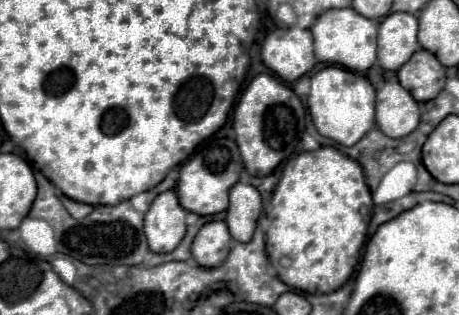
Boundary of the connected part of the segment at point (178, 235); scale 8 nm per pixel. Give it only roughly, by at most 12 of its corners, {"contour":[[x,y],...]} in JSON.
{"contour":[[175,191],[155,197],[145,213],[153,253],[185,237],[187,211]]}

